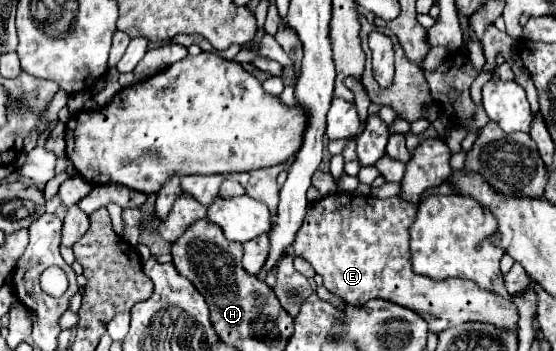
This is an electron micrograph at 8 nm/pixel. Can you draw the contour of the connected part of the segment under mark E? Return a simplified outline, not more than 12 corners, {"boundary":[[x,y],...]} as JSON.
{"boundary":[[336,192],[292,244],[328,292],[416,310],[436,334],[514,328],[474,282],[412,272],[418,206]]}

